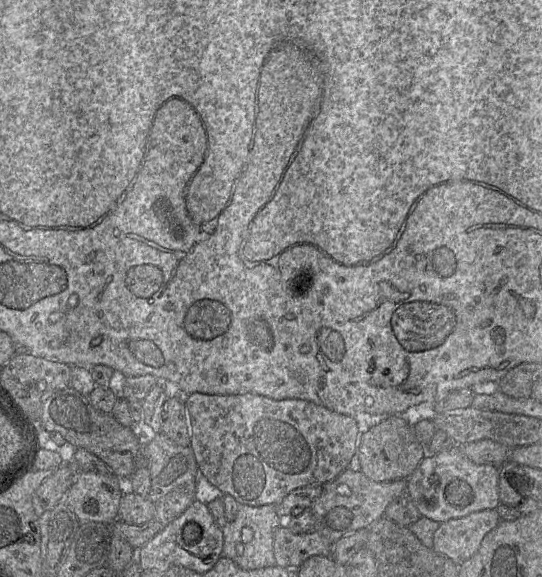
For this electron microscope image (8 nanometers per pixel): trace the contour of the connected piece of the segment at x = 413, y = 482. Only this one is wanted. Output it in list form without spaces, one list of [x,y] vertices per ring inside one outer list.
[[[454,444],[437,454],[427,454],[406,479],[405,493],[415,503],[421,517],[437,523],[444,523],[476,511],[497,508],[500,504],[498,483],[499,467],[491,464],[474,463],[463,454],[459,445]]]

